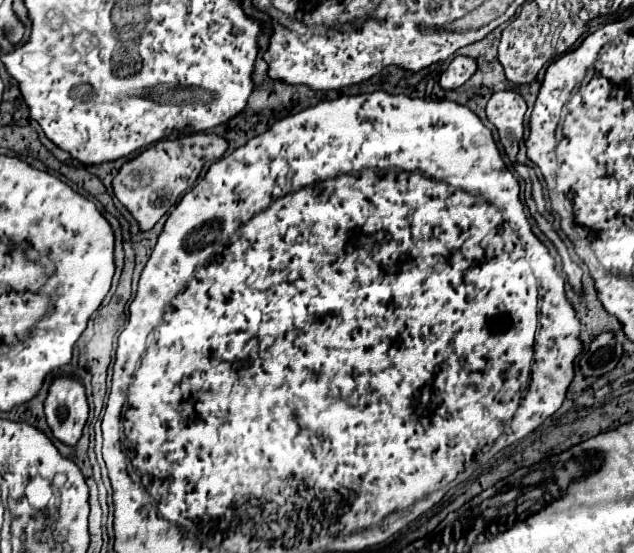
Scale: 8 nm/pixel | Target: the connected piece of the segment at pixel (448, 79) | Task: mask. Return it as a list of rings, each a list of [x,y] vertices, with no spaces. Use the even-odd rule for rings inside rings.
[[[465,55],[453,57],[453,61],[449,63],[449,67],[441,73],[441,79],[439,79],[441,89],[451,91],[451,89],[461,87],[461,85],[475,73],[475,69],[477,69],[475,59],[465,57]]]

